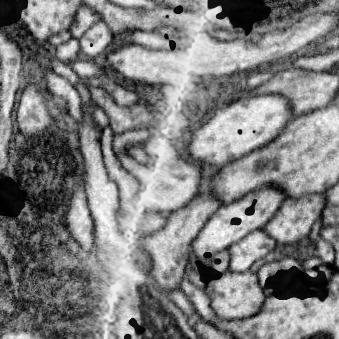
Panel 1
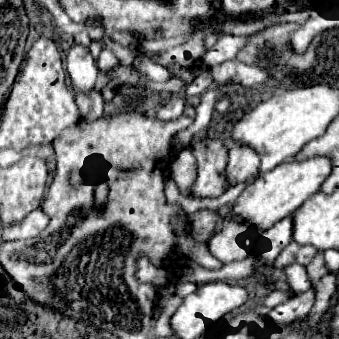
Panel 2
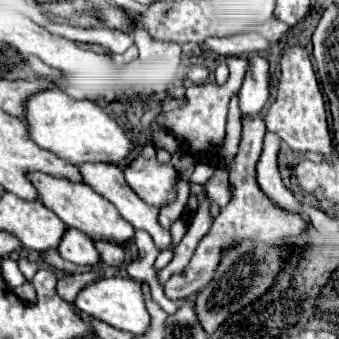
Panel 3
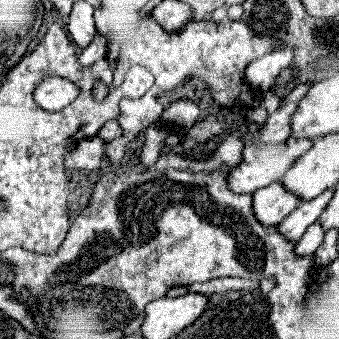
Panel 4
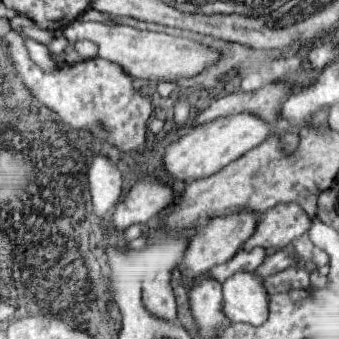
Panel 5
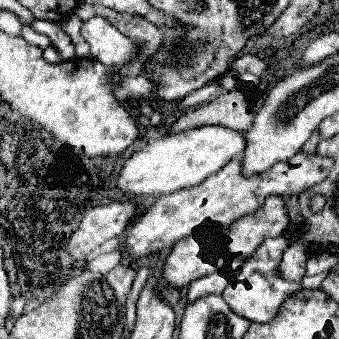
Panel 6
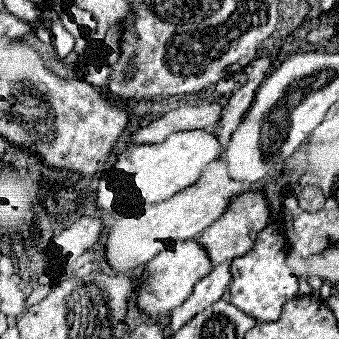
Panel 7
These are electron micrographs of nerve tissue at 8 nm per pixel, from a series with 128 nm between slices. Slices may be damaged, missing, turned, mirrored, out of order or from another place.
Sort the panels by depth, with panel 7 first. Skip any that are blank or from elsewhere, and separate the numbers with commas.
7, 6, 5, 1, 3, 2, 4

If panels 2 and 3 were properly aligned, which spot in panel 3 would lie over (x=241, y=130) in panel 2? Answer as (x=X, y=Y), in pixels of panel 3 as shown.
(x=97, y=130)

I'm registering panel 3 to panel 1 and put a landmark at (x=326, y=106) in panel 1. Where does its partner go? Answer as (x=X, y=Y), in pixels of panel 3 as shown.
(x=15, y=113)

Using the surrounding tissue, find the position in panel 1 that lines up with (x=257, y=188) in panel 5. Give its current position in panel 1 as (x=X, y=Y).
(x=260, y=181)

